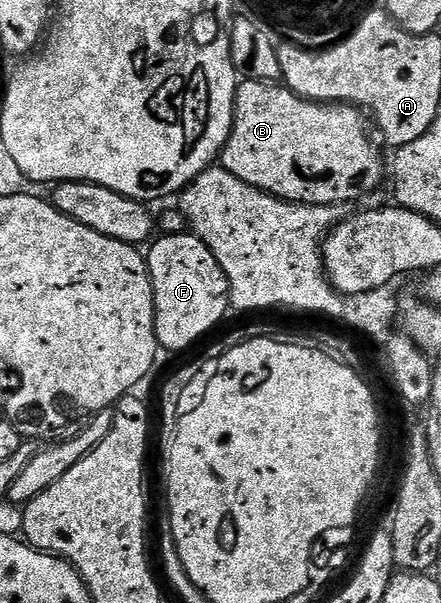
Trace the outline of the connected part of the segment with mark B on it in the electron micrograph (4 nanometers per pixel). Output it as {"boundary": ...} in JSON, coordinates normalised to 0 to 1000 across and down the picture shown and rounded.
{"boundary":[[[546,131],[535,143],[526,221],[497,270],[531,295],[628,332],[789,342],[796,332],[839,323],[875,299],[875,265],[862,260],[825,192],[796,172],[687,166],[633,138]]]}

